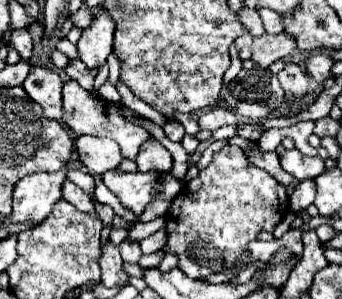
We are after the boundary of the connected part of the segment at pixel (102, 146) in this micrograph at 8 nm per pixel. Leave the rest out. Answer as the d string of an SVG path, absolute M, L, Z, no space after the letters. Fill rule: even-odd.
M78 136L76 150L82 164L88 168L90 174L104 174L108 170L116 170L122 162L120 148L110 138Z

